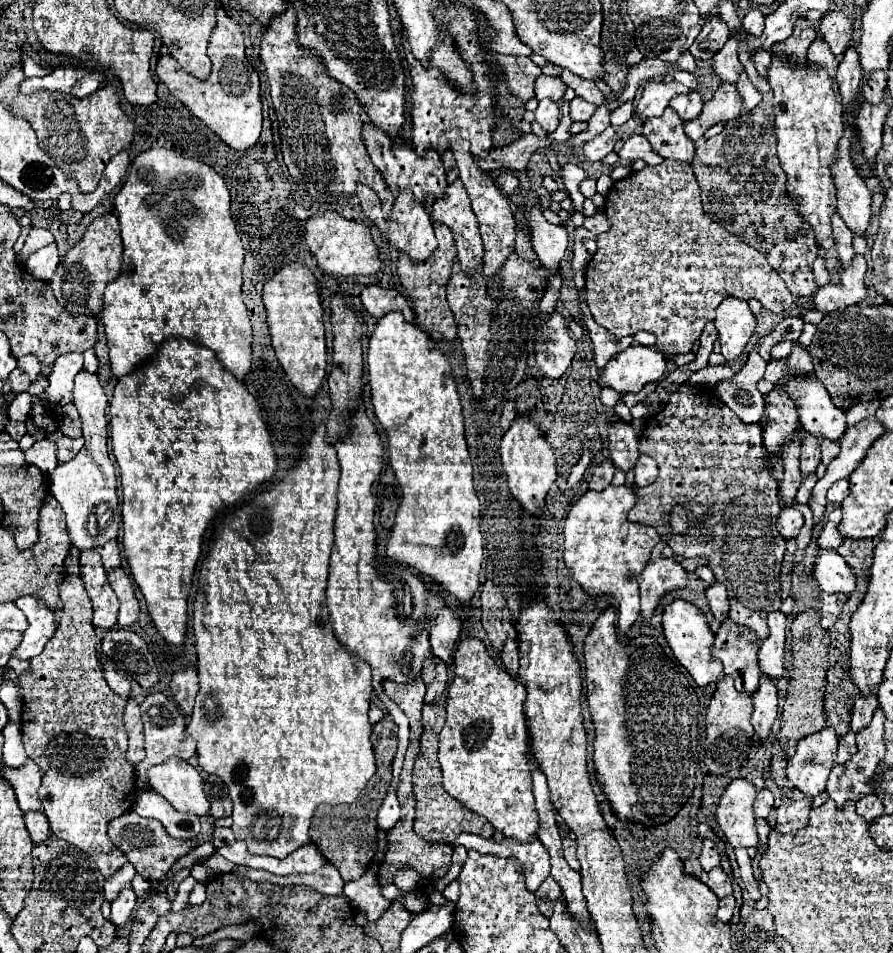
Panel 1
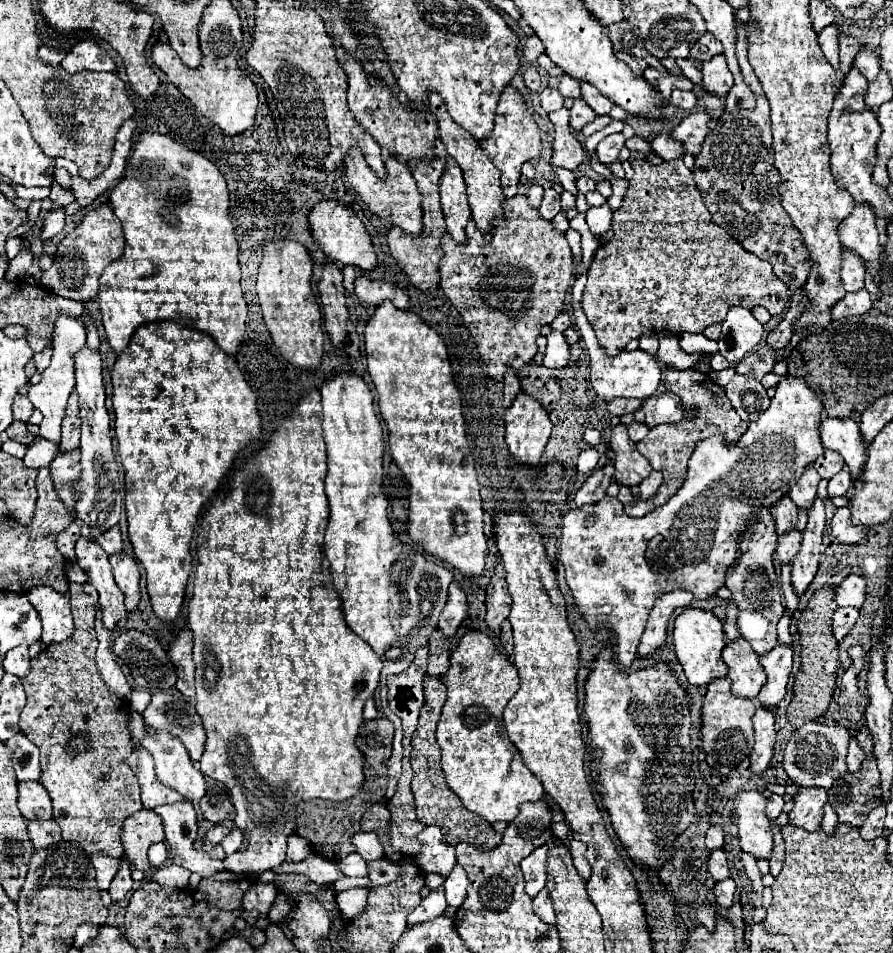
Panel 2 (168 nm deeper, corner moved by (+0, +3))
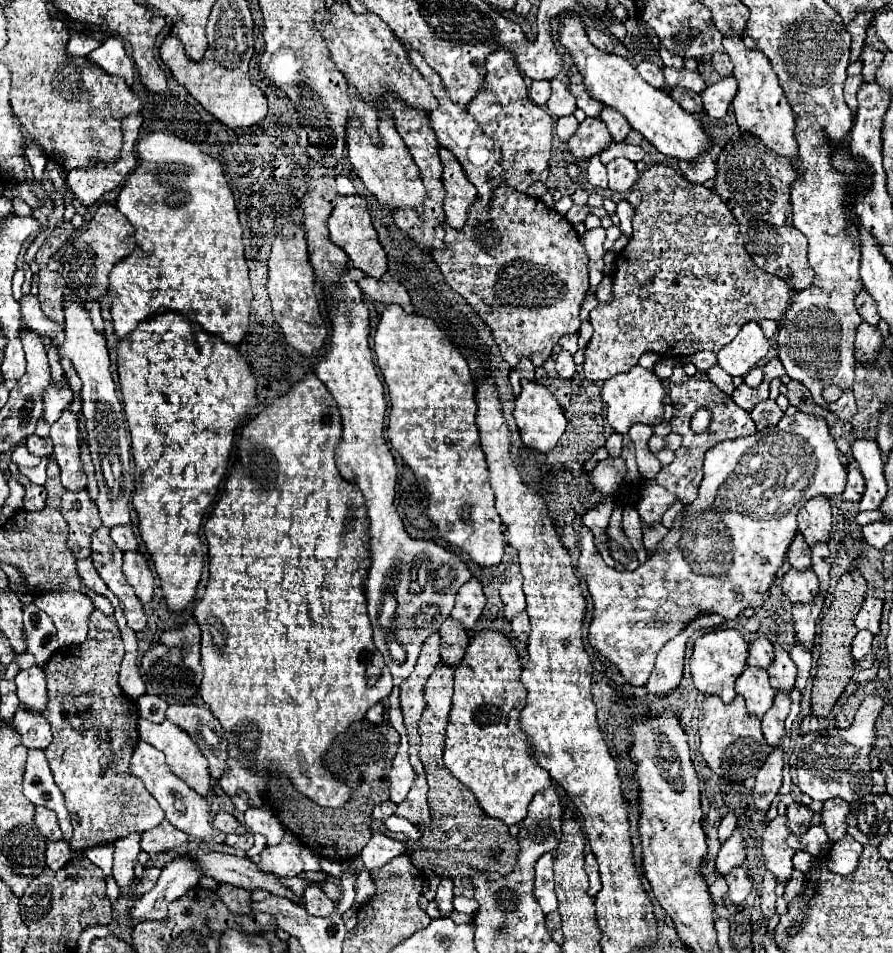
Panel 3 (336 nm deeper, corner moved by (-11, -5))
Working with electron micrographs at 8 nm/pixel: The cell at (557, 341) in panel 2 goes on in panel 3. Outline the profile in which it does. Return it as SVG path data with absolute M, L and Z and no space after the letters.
M561 351L555 359L555 367L557 367L557 375L563 379L571 379L577 371L577 365L573 361L573 355L569 351Z

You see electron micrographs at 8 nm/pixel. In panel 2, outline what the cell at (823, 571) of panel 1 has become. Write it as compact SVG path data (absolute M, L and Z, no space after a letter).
M848 575L836 589L838 607L862 609L864 597L866 597L866 581L860 575Z

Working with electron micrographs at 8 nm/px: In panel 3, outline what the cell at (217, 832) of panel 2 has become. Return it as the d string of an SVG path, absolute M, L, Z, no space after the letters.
M243 833L243 835L227 835L225 837L225 843L227 845L231 845L231 847L235 847L235 849L243 849L243 851L247 851L247 849L251 849L253 847L253 833Z

